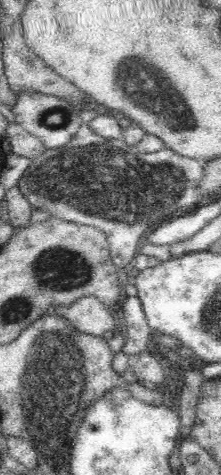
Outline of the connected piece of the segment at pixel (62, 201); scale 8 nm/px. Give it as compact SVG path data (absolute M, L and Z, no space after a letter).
M82 123L66 145L45 149L39 157L32 159L16 186L31 207L45 209L62 221L88 225L102 232L109 245L111 260L117 268L124 269L139 254L138 246L156 225L196 206L202 196L200 181L204 167L203 161L184 157L168 148L156 153L140 153L135 146L126 145L121 137L106 139Z

